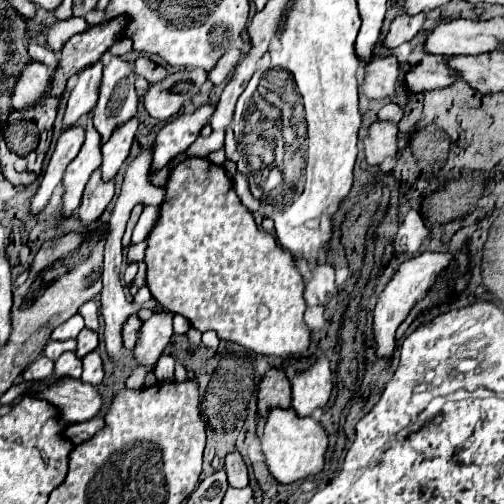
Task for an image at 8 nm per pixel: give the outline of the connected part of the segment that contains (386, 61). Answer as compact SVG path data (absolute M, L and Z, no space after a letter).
M374 56L372 64L364 68L364 76L360 78L360 94L380 100L392 96L402 86L400 64L394 56Z

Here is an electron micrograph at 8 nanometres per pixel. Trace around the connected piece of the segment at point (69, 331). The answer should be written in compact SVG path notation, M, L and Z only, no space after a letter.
M74 314L70 320L66 320L64 324L60 324L54 332L52 332L52 340L70 340L76 338L78 332L84 328L84 320L80 318L80 314Z

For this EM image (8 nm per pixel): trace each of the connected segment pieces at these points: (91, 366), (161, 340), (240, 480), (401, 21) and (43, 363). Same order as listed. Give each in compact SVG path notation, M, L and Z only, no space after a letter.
M96 350L90 352L90 354L86 354L84 360L82 360L82 366L84 366L84 372L82 372L82 378L80 380L88 382L92 386L98 386L102 382L102 376L104 376L100 354Z
M154 314L150 316L136 340L134 360L140 366L154 366L172 338L172 314Z
M232 452L232 454L226 456L224 470L226 470L226 476L228 476L228 484L232 488L248 486L248 470L246 470L246 464L244 464L244 460L238 452Z
M416 14L416 16L396 16L388 28L388 34L386 38L382 40L382 46L384 48L396 48L408 40L412 40L420 28L424 24L424 14Z
M40 356L34 364L30 364L24 370L22 378L24 378L24 382L40 382L40 380L50 378L52 376L52 370L54 370L54 362L48 360L46 356Z

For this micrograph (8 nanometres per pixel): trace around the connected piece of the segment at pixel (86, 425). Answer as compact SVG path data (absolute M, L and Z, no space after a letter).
M92 418L88 422L80 422L80 424L70 424L64 430L64 438L72 440L72 444L82 444L86 440L90 440L98 430L104 428L104 420L102 418Z

